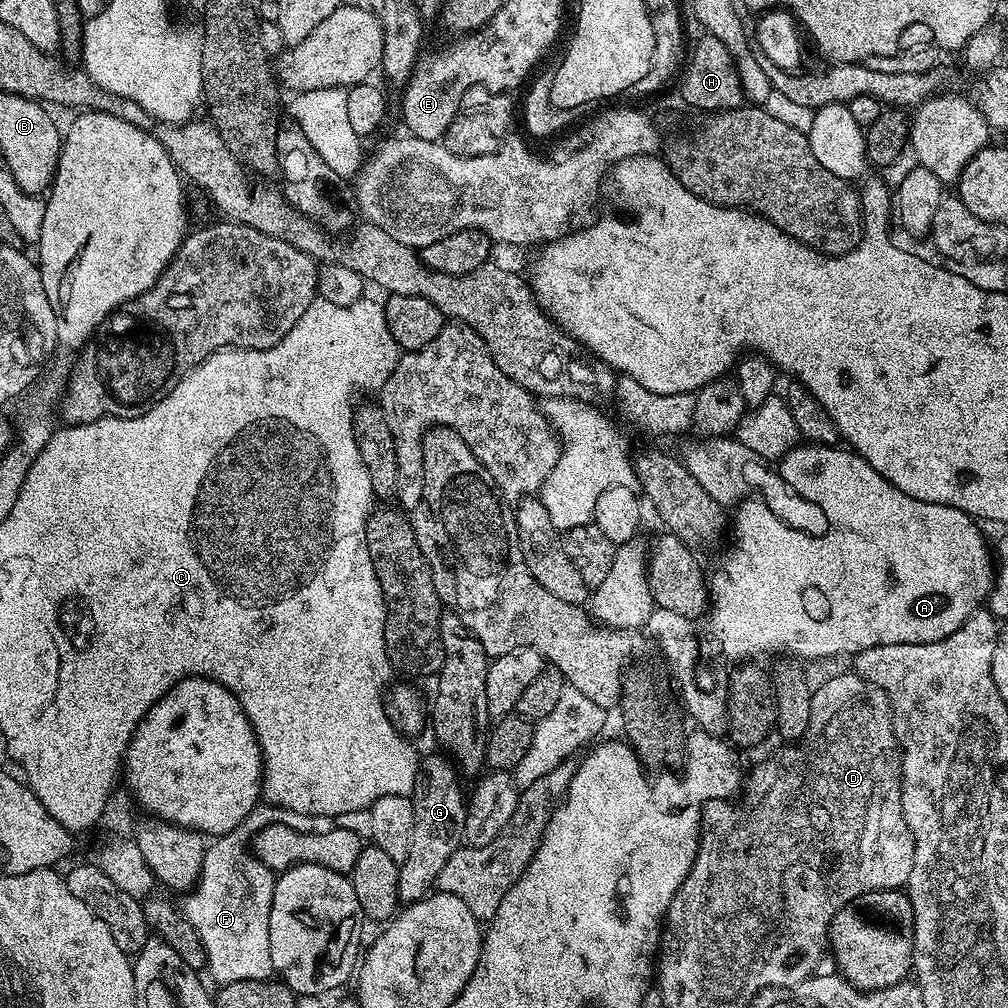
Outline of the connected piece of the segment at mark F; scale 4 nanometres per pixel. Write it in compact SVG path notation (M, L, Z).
M264 802L234 830L217 836L209 843L206 858L195 888L183 897L185 920L194 926L200 944L204 947L206 972L216 979L217 985L247 980L267 980L273 975L270 962L270 906L274 898L277 873L267 868L250 845L252 839L266 826L285 824L290 830L315 832L317 817L298 814Z

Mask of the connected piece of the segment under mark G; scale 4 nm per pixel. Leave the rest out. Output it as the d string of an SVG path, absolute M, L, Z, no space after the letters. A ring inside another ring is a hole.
M447 755L424 756L420 761L420 775L411 794L414 806L414 834L410 834L410 854L400 862L398 894L401 905L407 906L416 900L423 900L433 891L442 866L464 844L466 826L466 792L460 789L461 773Z

